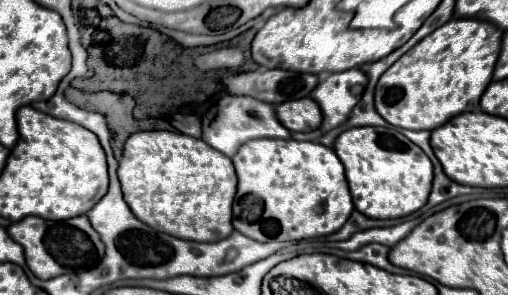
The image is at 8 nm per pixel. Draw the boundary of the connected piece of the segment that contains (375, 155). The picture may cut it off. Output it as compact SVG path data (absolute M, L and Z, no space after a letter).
M353 127L343 131L335 145L335 153L339 155L341 163L345 165L345 175L349 181L351 197L355 203L355 209L371 219L399 219L405 215L411 215L413 211L421 209L427 203L427 197L431 193L433 183L433 165L429 157L423 153L421 147L417 147L413 141L409 141L403 133L399 133L393 127Z

